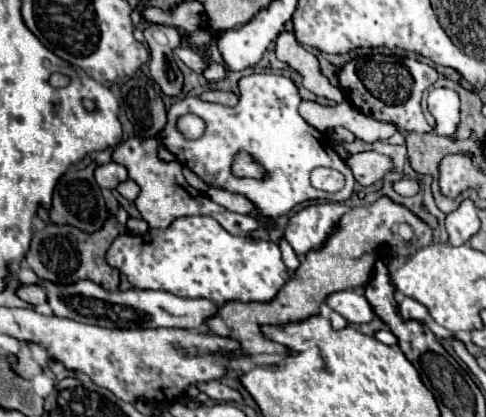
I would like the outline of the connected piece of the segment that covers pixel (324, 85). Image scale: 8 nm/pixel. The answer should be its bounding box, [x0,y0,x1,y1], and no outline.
[276,31,346,103]

